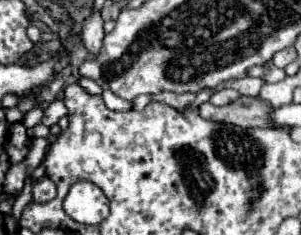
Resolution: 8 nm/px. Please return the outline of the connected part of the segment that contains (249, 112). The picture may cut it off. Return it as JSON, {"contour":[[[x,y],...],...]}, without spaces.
{"contour":[[[242,96],[236,102],[230,102],[222,108],[204,102],[198,112],[202,118],[206,120],[214,120],[214,122],[224,122],[224,124],[234,124],[240,128],[258,128],[258,126],[274,126],[268,120],[268,112],[272,108],[260,100],[260,98],[248,98]]]}

